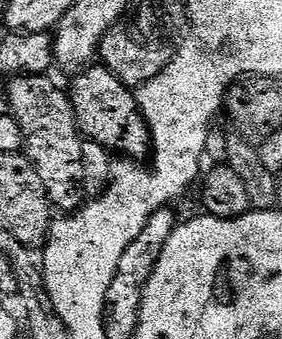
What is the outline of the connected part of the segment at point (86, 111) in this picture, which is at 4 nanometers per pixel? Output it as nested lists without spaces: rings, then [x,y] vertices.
[[[89,67],[71,78],[72,110],[76,113],[76,124],[79,125],[81,134],[85,138],[97,141],[104,145],[109,151],[120,152],[120,155],[129,155],[131,158],[143,158],[143,153],[150,149],[150,130],[148,122],[145,121],[140,105],[136,102],[136,93],[103,67]]]

